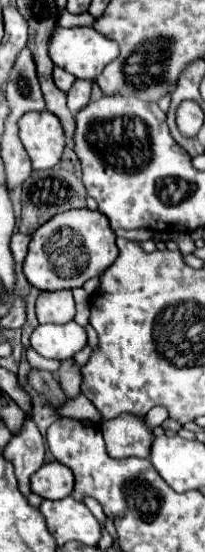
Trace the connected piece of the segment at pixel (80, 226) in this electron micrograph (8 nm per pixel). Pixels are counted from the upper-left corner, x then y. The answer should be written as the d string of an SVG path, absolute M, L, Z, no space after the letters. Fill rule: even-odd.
M73 209L51 217L31 235L29 253L23 261L23 275L27 281L43 291L75 289L81 287L87 279L103 273L117 257L115 233L109 227L109 221L103 213L91 209Z

